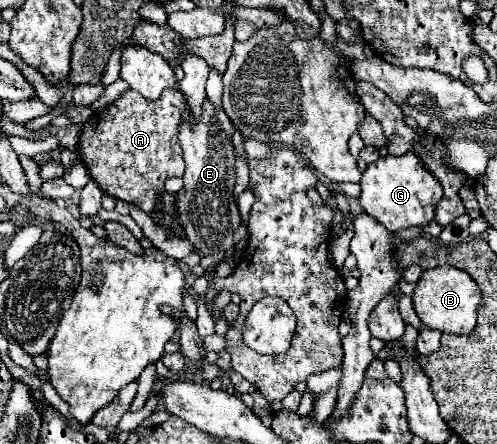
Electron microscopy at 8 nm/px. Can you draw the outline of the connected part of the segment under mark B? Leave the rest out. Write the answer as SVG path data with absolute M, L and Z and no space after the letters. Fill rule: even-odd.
M436 266L424 270L414 290L414 310L424 326L450 334L470 334L476 326L476 306L480 304L480 290L476 282L454 266Z

